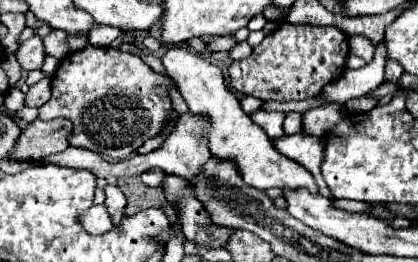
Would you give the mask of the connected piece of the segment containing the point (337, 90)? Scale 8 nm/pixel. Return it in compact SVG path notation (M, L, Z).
M381 42L375 50L375 58L367 66L363 66L361 70L343 70L343 74L335 78L335 82L329 82L319 92L323 104L345 104L347 100L365 96L373 92L377 86L381 86L385 56L387 56L387 48L385 42Z

